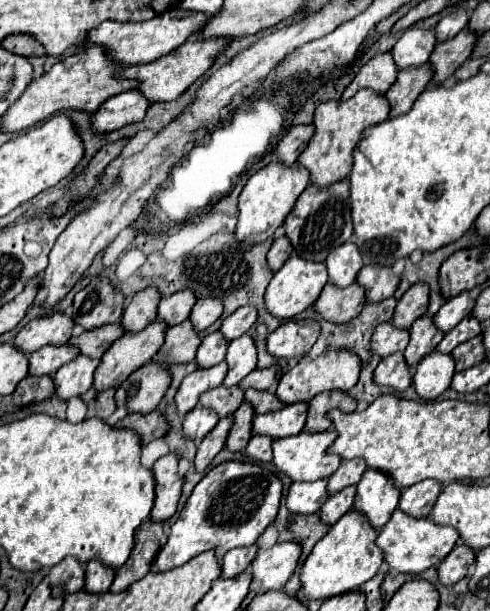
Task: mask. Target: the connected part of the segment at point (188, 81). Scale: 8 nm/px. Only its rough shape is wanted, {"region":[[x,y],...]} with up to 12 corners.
{"region":[[229,38],[187,40],[117,78],[137,80],[151,102],[177,100]]}

